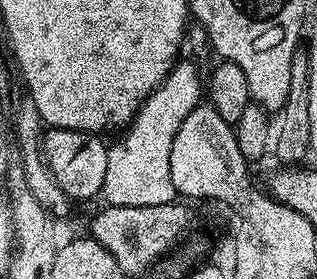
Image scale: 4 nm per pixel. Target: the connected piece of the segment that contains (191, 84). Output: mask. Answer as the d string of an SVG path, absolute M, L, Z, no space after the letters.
M186 58L176 60L169 74L147 95L147 101L139 108L123 136L107 149L105 182L102 199L113 206L161 206L170 204L177 193L169 178L169 150L173 150L173 138L181 130L181 122L201 103L201 76L195 64Z

